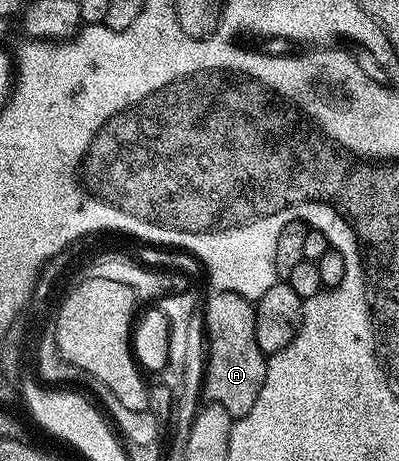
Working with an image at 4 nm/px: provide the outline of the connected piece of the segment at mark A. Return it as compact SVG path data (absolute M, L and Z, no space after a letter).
M210 291L209 301L204 301L204 339L207 341L207 357L205 360L203 396L206 401L223 406L227 414L240 418L255 406L255 398L265 385L267 374L267 357L259 350L259 342L255 342L255 307L247 298L234 292Z

